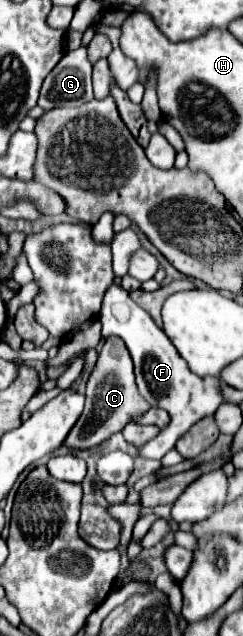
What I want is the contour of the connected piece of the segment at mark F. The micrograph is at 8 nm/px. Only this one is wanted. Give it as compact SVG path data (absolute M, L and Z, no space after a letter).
M112 284L104 296L102 302L102 312L100 312L100 322L102 324L101 335L107 338L111 335L120 336L130 350L130 356L134 360L134 372L136 372L136 384L138 390L144 398L150 400L150 404L158 408L166 408L172 422L160 430L156 438L146 442L140 448L140 456L148 460L160 460L168 450L174 448L176 440L198 420L204 416L210 416L218 410L218 406L224 402L220 394L220 378L210 378L210 376L196 376L190 372L186 360L178 354L174 344L168 340L168 336L154 324L150 314L142 310L126 290L120 286Z

